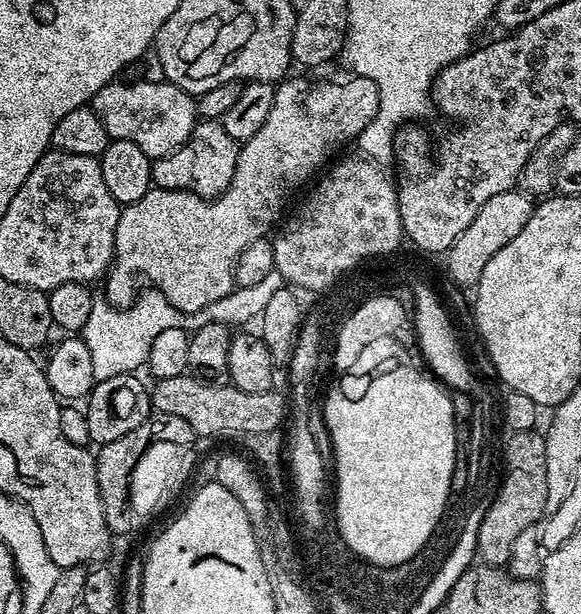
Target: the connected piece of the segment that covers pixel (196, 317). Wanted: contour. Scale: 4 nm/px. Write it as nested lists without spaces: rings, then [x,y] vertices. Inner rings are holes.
[[[273,272],[268,278],[263,278],[256,286],[247,288],[235,287],[233,292],[228,293],[220,302],[212,302],[212,306],[204,306],[204,310],[195,312],[181,312],[164,298],[164,294],[157,290],[149,290],[137,297],[128,308],[114,308],[105,302],[95,302],[92,306],[92,315],[83,326],[80,333],[81,339],[88,346],[88,354],[92,354],[92,370],[98,380],[112,378],[116,374],[134,374],[138,367],[145,365],[149,358],[149,350],[152,342],[164,330],[172,327],[183,328],[187,333],[193,334],[200,326],[209,324],[225,324],[246,326],[250,319],[261,317],[264,306],[268,306],[268,298],[277,288],[283,287],[284,282],[279,274]]]

